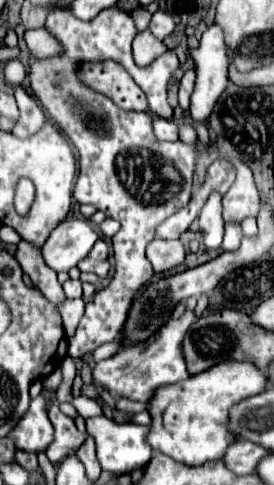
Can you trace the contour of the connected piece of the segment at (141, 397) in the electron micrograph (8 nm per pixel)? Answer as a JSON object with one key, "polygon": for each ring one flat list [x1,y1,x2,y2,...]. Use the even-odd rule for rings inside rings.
{"polygon":[[185,309,185,313,179,319,169,319,165,325,161,325,161,329,157,331,157,335,153,339,141,341,137,345,129,345,129,347,121,349,117,355,95,363,95,367,91,371,93,385,99,389,105,389,117,397,127,397,131,401,147,403,151,399,151,393,155,387,167,385,167,383,179,383,179,381,187,379,189,373,183,363,181,341,193,321,195,321,195,311]]}

